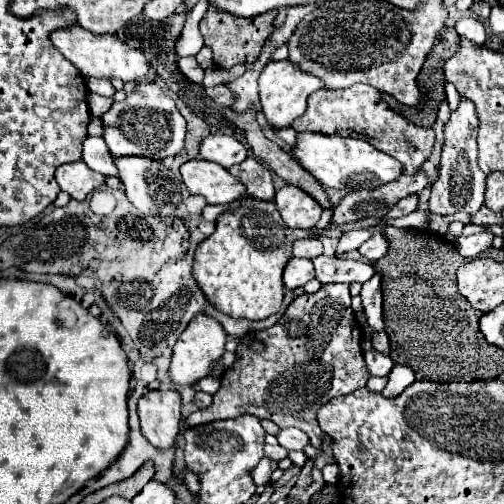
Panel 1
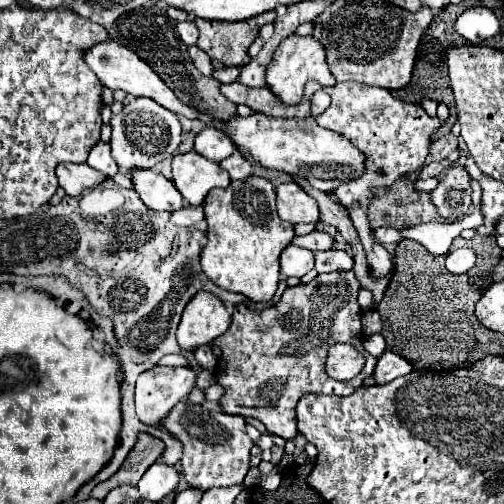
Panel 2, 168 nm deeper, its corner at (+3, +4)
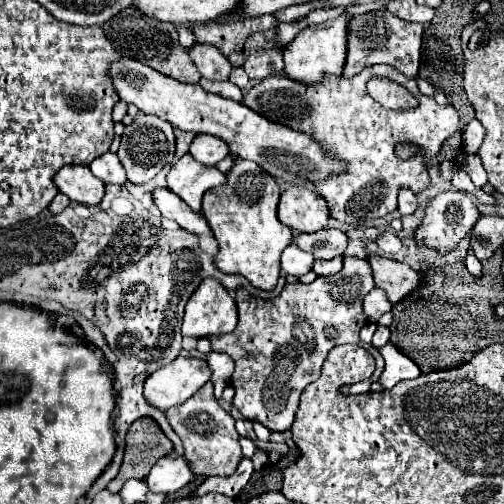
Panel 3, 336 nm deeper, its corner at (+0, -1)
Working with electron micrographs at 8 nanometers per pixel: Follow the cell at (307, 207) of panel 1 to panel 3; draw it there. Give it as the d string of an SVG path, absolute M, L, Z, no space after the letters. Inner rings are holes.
M289 187L281 193L279 201L279 221L301 233L315 233L327 227L329 209L321 195L309 187Z

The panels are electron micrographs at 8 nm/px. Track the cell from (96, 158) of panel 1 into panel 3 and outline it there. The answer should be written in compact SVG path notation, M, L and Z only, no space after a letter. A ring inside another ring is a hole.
M111 151L105 153L105 155L101 155L101 157L97 157L97 159L89 165L89 169L91 169L91 173L93 173L95 177L99 177L99 179L105 181L105 183L123 185L123 183L127 181L125 169L123 169L121 161L119 161L117 155L111 153Z

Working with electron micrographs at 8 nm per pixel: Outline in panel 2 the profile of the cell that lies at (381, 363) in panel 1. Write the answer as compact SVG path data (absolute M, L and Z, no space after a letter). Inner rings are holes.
M382 334L366 336L366 338L364 338L364 348L366 348L366 352L368 352L368 354L372 354L374 358L378 358L378 356L386 350L386 344L384 344Z

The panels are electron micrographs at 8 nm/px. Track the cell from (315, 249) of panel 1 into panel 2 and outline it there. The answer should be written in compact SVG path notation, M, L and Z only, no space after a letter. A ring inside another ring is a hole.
M314 230L314 232L306 234L306 236L294 236L292 238L292 244L302 246L302 248L308 248L312 252L318 252L318 250L330 250L332 244L334 244L334 238L328 232Z

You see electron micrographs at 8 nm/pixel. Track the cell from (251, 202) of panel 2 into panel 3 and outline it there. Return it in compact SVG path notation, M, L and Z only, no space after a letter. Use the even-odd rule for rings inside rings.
M235 159L233 171L227 173L227 183L215 187L203 197L203 215L219 243L215 267L229 275L243 275L253 287L273 291L279 279L279 257L291 245L291 229L277 219L279 187L275 179L257 163Z

